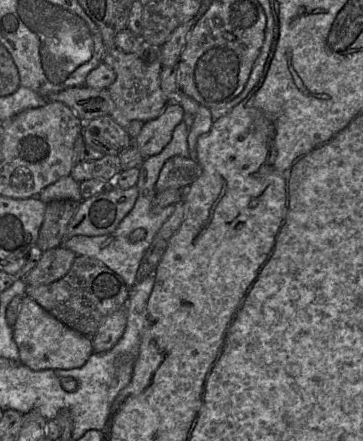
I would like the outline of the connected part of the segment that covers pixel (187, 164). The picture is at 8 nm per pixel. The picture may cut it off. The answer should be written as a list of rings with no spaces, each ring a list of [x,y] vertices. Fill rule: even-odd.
[[[174,156],[162,167],[155,190],[157,193],[170,188],[186,190],[200,174],[195,157]]]

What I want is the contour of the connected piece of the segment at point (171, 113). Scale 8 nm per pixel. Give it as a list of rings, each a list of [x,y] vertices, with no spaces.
[[[170,101],[160,116],[143,124],[132,145],[143,158],[157,155],[171,141],[175,127],[185,119],[182,106],[176,101]]]

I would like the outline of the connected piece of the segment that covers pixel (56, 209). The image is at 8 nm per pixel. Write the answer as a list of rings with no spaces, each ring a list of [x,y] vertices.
[[[55,200],[46,204],[36,246],[42,251],[59,247],[67,237],[67,227],[79,206],[78,201]]]

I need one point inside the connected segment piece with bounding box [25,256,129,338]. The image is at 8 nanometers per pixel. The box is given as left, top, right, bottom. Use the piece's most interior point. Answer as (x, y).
(90, 291)

